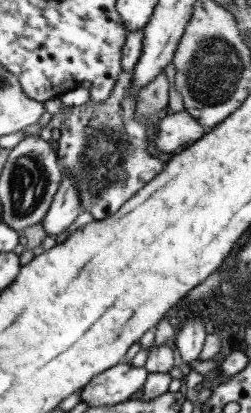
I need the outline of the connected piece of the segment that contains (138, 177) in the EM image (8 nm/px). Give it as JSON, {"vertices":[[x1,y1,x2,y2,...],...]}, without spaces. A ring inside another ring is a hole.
{"vertices":[[120,70,114,80,114,88,104,102,94,104,88,99,84,104,72,106,58,127,60,132,58,140,53,143,60,174,68,171,68,175,74,179,81,212,89,212,94,220,103,220,117,212,122,203,127,202,136,191,160,173,163,167,163,163,146,150,146,147,150,146,146,137,146,132,150,130,149,120,138,120,134,116,135,96,132,96,130,90,130,79,132,79,130,70]]}

